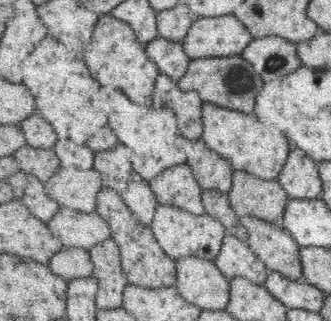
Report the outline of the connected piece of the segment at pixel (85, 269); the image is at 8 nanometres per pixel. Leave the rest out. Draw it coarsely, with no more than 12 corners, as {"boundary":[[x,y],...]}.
{"boundary":[[63,248],[48,265],[68,282],[93,276],[86,249]]}

